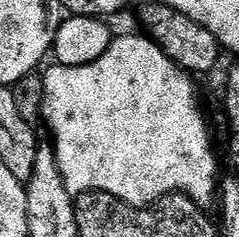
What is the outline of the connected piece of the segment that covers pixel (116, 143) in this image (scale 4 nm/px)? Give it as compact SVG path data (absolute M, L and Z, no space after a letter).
M147 35L141 37L116 36L111 46L99 59L87 66L63 66L58 63L52 64L52 69L45 73L46 93L44 95L42 116L46 124L51 124L53 144L55 146L55 158L59 164L59 170L63 176L65 187L73 195L88 193L89 191L101 191L114 197L119 197L130 205L152 205L159 198L170 193L184 193L193 203L204 207L210 207L217 201L217 182L219 177L219 165L215 162L215 153L211 150L211 133L207 130L207 121L199 110L199 101L195 98L195 85L190 76L179 68L163 53L159 47Z

